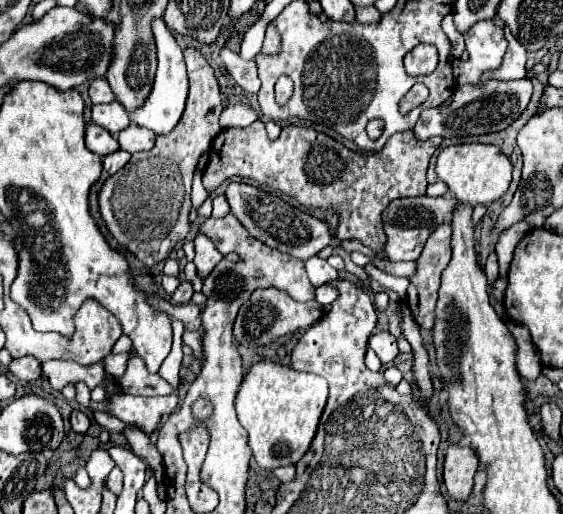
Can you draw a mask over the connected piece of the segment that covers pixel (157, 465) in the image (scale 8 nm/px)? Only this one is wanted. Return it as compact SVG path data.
M130 427L125 430L124 436L131 451L135 455L143 457L151 469L155 471L155 478L157 479L157 482L164 481L165 474L162 457L157 451L155 445L149 442L145 433Z

